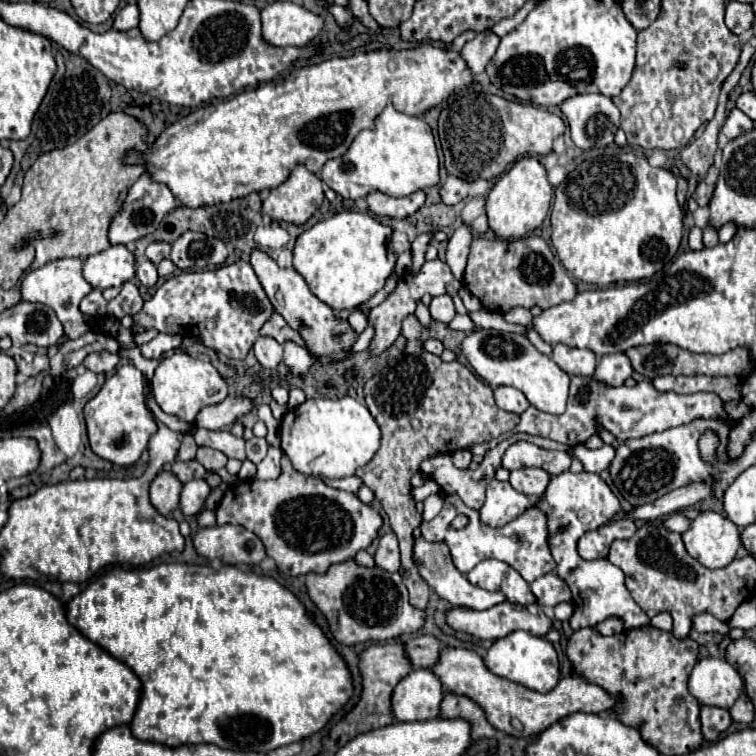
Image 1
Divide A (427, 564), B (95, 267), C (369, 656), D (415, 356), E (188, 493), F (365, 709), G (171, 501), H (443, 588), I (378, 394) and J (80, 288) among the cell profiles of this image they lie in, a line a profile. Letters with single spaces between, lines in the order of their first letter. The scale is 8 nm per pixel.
A H
B
C F
D I
E
G
J

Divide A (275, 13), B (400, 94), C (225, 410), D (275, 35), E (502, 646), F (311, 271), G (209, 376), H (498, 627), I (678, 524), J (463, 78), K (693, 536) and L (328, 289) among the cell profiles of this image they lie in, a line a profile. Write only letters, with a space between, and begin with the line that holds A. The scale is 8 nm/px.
A D
B J
C
E
F L
G
H
I
K

